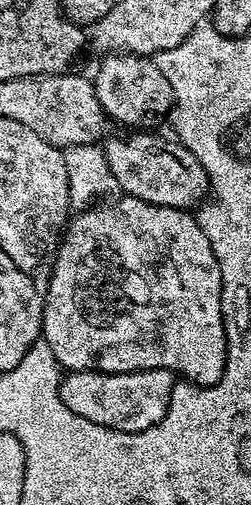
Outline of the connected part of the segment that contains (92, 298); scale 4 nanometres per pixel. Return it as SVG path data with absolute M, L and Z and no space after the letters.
M121 195L119 199L120 200L113 199L111 202L97 203L93 207L77 211L75 215L69 219L64 229L60 248L56 252L56 265L52 268L52 277L48 283L48 293L46 294L46 302L44 303L43 343L47 344L48 350L54 354L57 365L68 372L141 372L142 370L170 370L177 377L183 378L185 381L198 384L202 388L209 388L212 384L216 384L220 381L224 373L224 367L228 365L228 339L226 338L224 319L222 318L222 270L220 269L218 258L214 258L214 250L212 249L210 238L206 238L206 234L202 230L199 219L197 219L191 211L183 208L171 208L170 206L158 206L150 202L142 202L133 196Z

